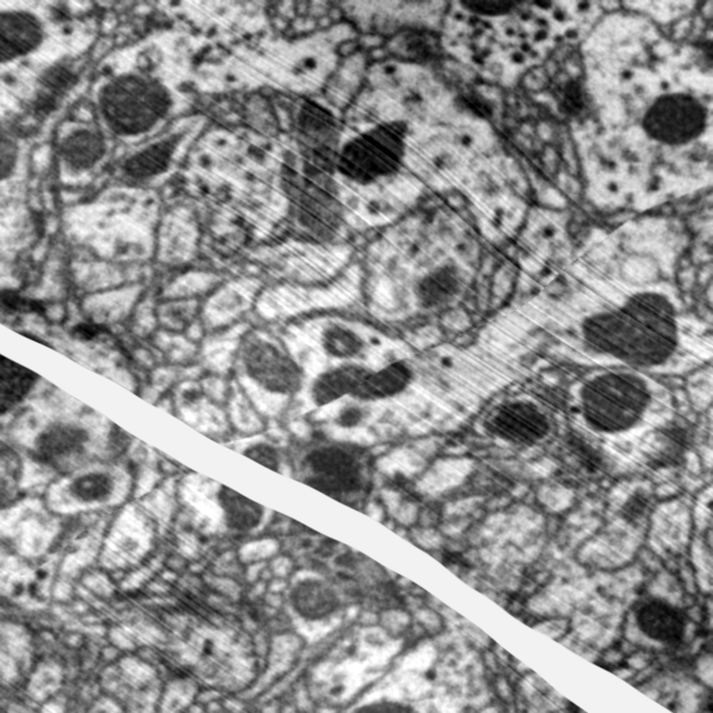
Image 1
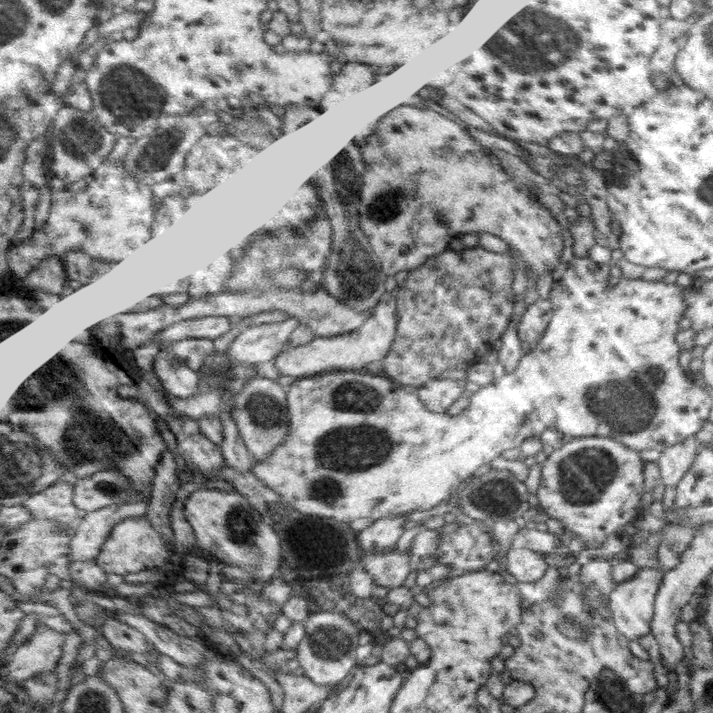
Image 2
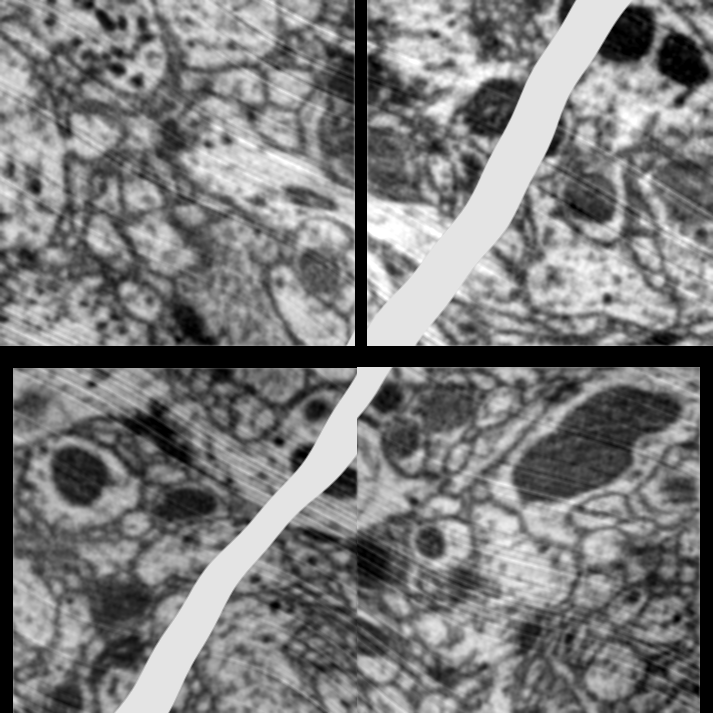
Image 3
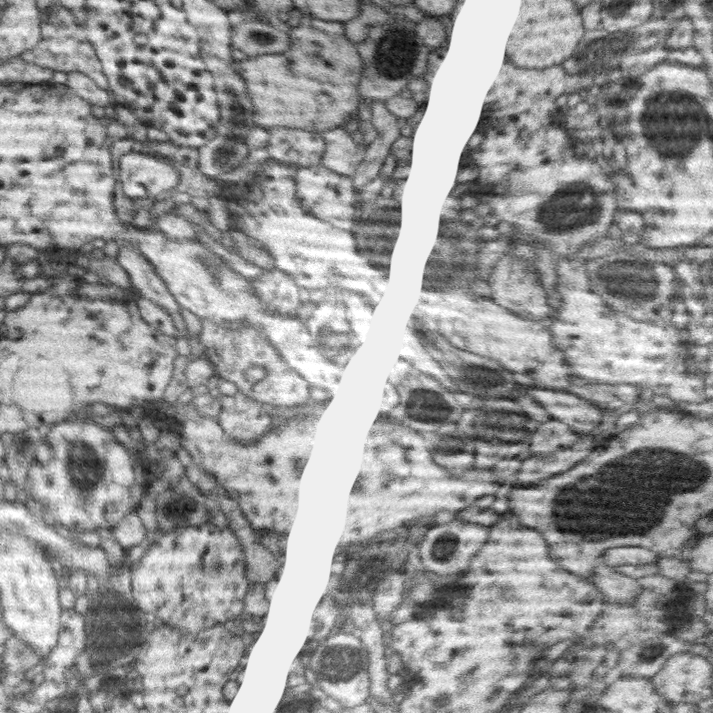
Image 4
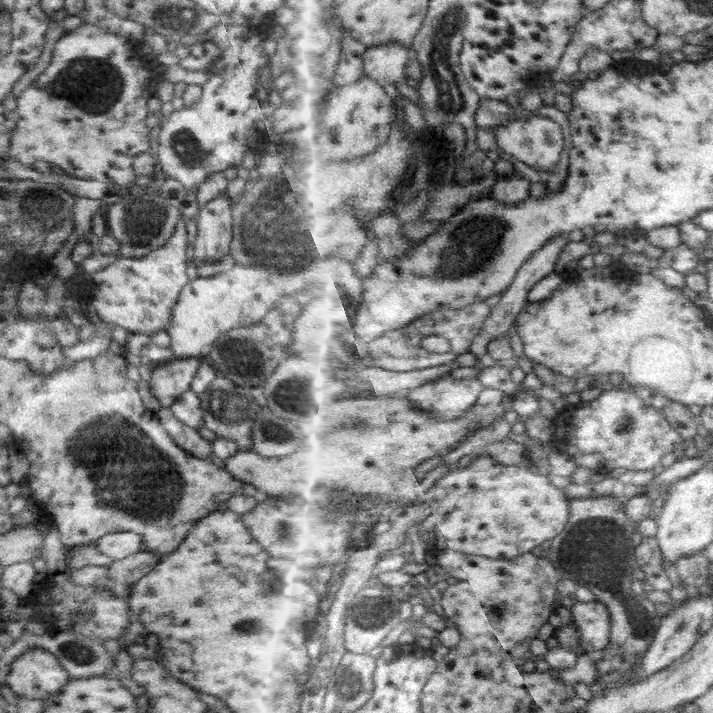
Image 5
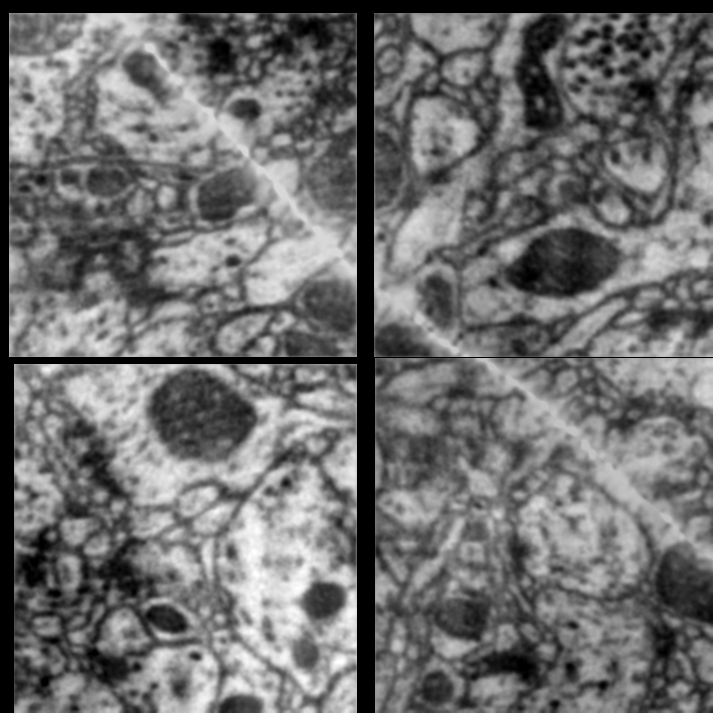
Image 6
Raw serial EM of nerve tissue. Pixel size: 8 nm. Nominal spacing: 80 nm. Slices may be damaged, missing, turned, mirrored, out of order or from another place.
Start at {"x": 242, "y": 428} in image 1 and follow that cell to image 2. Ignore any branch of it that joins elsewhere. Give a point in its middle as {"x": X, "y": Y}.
{"x": 235, "y": 453}

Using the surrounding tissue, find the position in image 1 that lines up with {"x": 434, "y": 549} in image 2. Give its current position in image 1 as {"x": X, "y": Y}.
{"x": 454, "y": 483}

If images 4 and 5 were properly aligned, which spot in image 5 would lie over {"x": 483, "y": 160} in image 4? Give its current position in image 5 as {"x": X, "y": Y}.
{"x": 258, "y": 69}

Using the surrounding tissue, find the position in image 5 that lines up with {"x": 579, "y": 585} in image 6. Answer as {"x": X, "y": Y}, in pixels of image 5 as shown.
{"x": 475, "y": 550}

